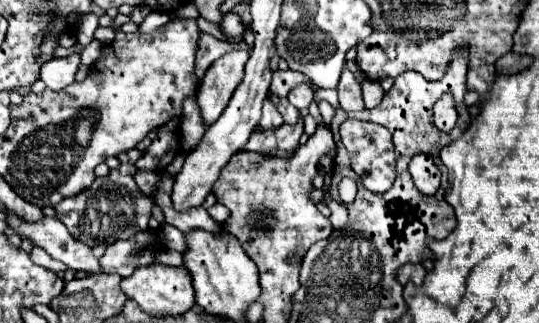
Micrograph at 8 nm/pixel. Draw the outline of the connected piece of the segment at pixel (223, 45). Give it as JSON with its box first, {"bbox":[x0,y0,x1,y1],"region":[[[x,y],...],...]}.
{"bbox":[195,33,249,85],"region":[[[203,33],[203,35],[201,35],[201,41],[199,41],[197,61],[195,61],[195,77],[197,77],[197,85],[201,83],[205,71],[211,67],[211,63],[213,63],[215,59],[219,59],[221,55],[225,55],[225,53],[232,50],[249,51],[249,46],[243,40],[240,42],[219,41],[219,39],[211,37],[209,33]]]}

